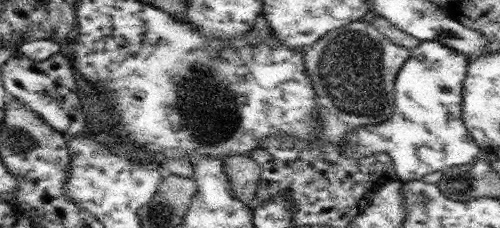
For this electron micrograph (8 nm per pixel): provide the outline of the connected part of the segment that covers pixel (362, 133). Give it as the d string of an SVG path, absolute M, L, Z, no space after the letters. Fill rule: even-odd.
M433 41L419 42L419 45L416 48L409 49L409 53L410 56L408 57L408 60L406 60L404 66L402 66L396 75L395 99L393 102L394 112L392 113L392 116L389 116L388 120L385 120L380 124L366 124L351 130L349 134L347 134L347 140L344 142L345 150L341 152L345 157L348 157L352 160L367 157L374 153L385 152L390 158L392 158L394 170L396 171L399 180L403 182L420 180L423 176L426 176L426 174L430 174L430 172L436 172L437 170L444 171L446 168L460 166L461 164L470 164L470 162L474 162L480 154L480 147L476 144L476 141L468 132L468 129L466 128L462 118L463 82L467 75L467 66L470 62L470 59L461 52L458 52L456 49L448 48L448 45Z

